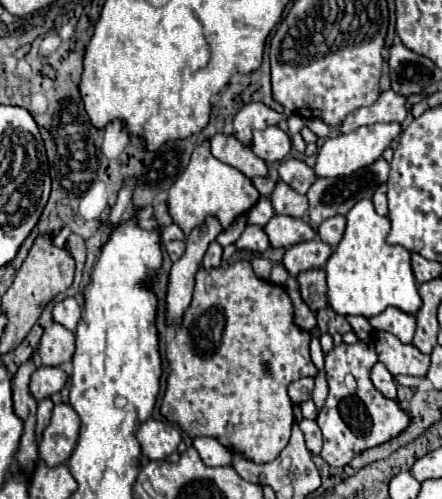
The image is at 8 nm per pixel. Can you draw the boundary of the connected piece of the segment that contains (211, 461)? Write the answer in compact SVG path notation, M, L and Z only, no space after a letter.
M197 437L193 441L193 447L201 455L203 463L209 465L209 467L231 465L231 453L227 453L227 449L223 445L219 445L219 441L215 441L211 437Z

